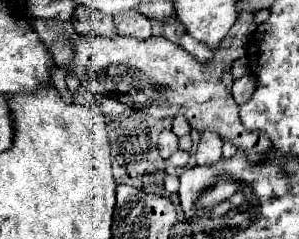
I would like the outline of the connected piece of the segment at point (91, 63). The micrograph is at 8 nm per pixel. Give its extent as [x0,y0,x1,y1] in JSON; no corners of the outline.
[69,35,271,161]

